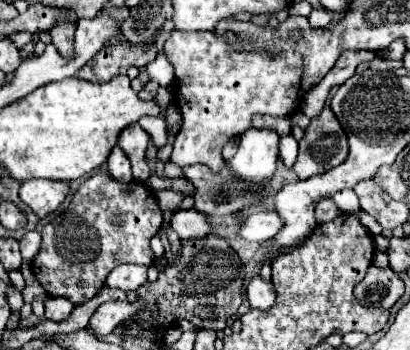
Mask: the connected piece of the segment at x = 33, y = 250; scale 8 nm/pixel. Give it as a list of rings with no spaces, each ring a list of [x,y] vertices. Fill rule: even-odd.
[[[29,231],[25,233],[25,237],[21,237],[21,257],[23,257],[23,263],[31,263],[37,255],[37,251],[41,249],[41,235],[37,231]]]

